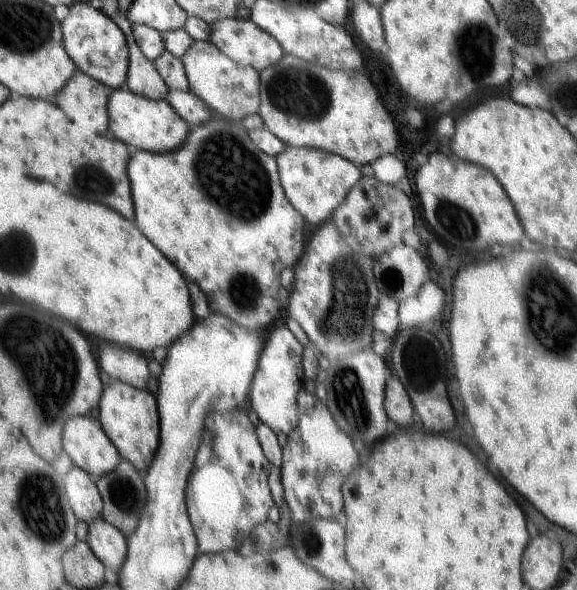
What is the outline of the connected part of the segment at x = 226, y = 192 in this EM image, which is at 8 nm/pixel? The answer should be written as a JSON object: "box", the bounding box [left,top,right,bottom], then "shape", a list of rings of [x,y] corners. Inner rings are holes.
{"box":[127,114,306,333],"shape":[[[213,114],[211,119],[203,125],[197,125],[189,130],[189,137],[185,139],[185,145],[181,145],[177,151],[169,153],[151,153],[150,151],[134,148],[133,145],[128,147],[129,163],[127,164],[127,175],[131,184],[131,193],[134,205],[134,224],[141,229],[141,233],[153,243],[157,249],[183,274],[191,283],[204,293],[209,304],[209,309],[217,315],[225,315],[231,321],[237,321],[239,327],[245,331],[255,331],[261,333],[273,319],[277,317],[279,311],[279,299],[277,293],[281,291],[280,285],[281,271],[287,267],[293,269],[300,257],[306,250],[305,243],[305,218],[289,203],[283,188],[281,187],[277,163],[274,157],[265,155],[263,151],[257,149],[257,146],[247,137],[247,129],[242,123],[227,120],[221,115]]]}

